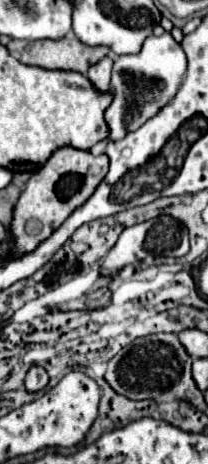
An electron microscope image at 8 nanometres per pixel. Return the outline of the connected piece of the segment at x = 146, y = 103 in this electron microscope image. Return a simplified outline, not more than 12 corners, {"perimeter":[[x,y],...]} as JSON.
{"perimeter":[[169,32],[113,62],[111,140],[155,116],[187,70]]}

